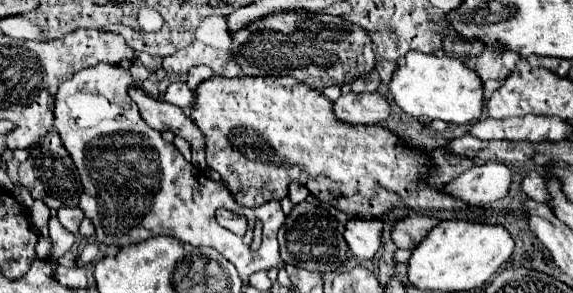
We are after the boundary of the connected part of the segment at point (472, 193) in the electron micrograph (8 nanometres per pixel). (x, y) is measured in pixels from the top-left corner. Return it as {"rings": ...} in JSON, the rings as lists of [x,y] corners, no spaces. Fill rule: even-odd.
{"rings":[[[487,162],[463,172],[441,190],[467,206],[487,206],[507,196],[511,172],[501,162]]]}

